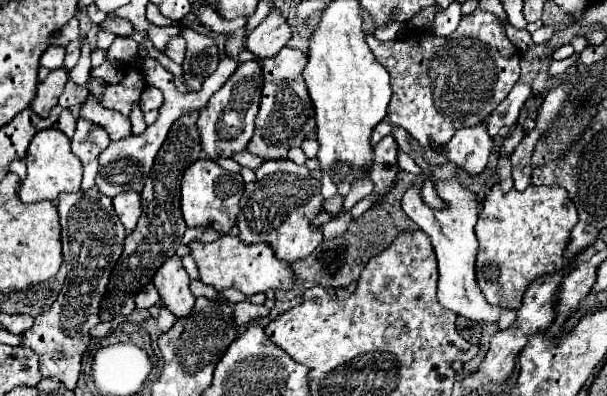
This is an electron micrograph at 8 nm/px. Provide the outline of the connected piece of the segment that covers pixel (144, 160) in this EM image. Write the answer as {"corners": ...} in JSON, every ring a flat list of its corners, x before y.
{"corners":[[225,52,223,58,221,58,221,62,219,62,219,66,217,66,217,70,203,82,203,86,201,86,199,92,181,94,181,92,175,88,175,84,173,84,173,76,171,76,157,60,145,60,145,64,143,64,145,80,147,80,151,86,155,86,155,88,159,88,159,90,163,92,165,102,163,102,163,106,159,108,159,118,157,118,157,122,151,124,151,126,147,126,145,134,141,134,141,136,127,136,127,138,123,138,123,140,119,140,119,142,111,142,111,144,99,154,99,174,97,174,97,188,99,188,99,192,105,194,105,196,109,196,109,198,113,198,113,196,117,196,117,194,121,194,121,192,129,192,129,190,131,190,131,192,141,192,141,190,143,190,143,184,145,184,145,180,147,180,147,176,149,176,149,172,151,172,153,160,155,160,155,156,157,156,157,152,159,152,159,148,161,148,161,144,165,142,165,138,167,138,171,126,175,124,175,120,179,120,179,116,185,116,185,114,193,112,193,110,201,110,201,108,209,102,209,98,227,82,227,78,237,70,237,66,239,66,239,64]]}

